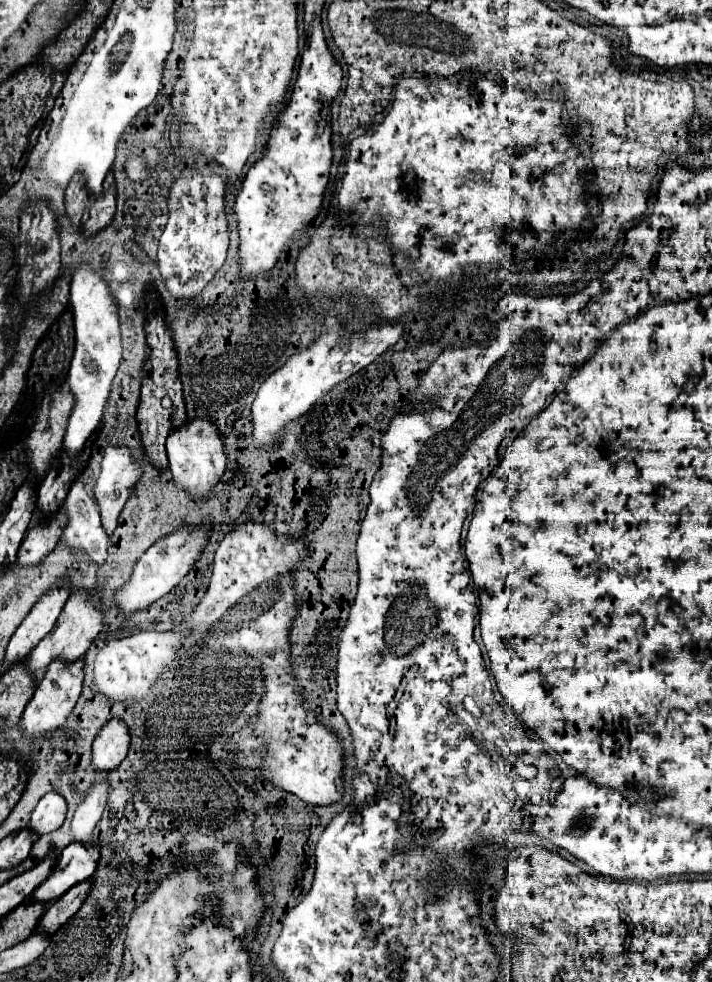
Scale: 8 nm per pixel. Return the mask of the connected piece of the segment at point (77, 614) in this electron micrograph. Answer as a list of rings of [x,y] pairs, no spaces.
[[[72,593],[68,597],[56,625],[52,627],[52,631],[28,655],[26,667],[28,667],[30,677],[34,677],[34,681],[40,681],[44,677],[50,661],[62,659],[62,661],[70,663],[70,661],[80,659],[86,653],[86,649],[90,647],[90,643],[96,639],[100,629],[102,629],[102,615],[100,615],[100,609],[98,609],[98,597],[96,595],[88,597],[86,593]]]

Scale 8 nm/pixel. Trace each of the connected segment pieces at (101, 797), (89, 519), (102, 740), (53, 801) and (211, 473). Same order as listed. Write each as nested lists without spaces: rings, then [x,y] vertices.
[[[104,781],[96,783],[88,791],[86,799],[78,805],[78,809],[72,817],[72,823],[70,823],[72,841],[78,841],[82,845],[92,847],[92,831],[102,817],[102,811],[106,805],[106,795],[108,795],[108,787]]]
[[[80,477],[74,479],[74,485],[68,491],[68,497],[62,505],[68,523],[62,529],[60,543],[66,547],[86,551],[96,563],[104,563],[108,535],[100,523],[100,511],[92,497],[86,493]]]
[[[108,721],[98,737],[94,739],[92,747],[92,769],[96,773],[100,771],[112,771],[120,765],[120,761],[126,757],[130,747],[130,735],[128,727],[122,721]]]
[[[46,793],[34,807],[28,829],[36,835],[52,833],[54,829],[58,829],[64,823],[64,817],[66,817],[64,797],[58,793]]]
[[[190,421],[182,429],[176,429],[170,433],[166,439],[166,451],[168,451],[168,463],[170,463],[170,473],[174,477],[174,483],[182,487],[194,503],[206,501],[214,487],[220,483],[220,477],[226,469],[226,455],[224,455],[224,445],[220,441],[220,435],[216,427],[208,421]]]

